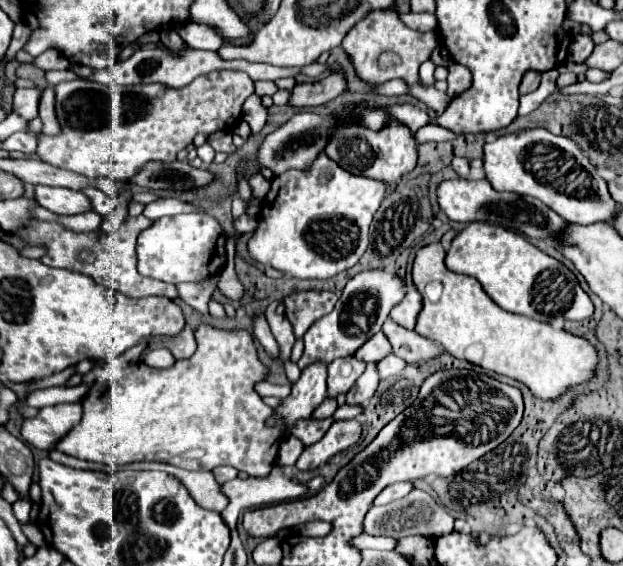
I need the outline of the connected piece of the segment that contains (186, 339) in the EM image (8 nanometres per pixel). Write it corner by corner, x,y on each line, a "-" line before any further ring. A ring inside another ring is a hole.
188,324
182,328
180,334
176,336
154,336
148,344
150,350
154,348
168,348
174,358
188,358
196,350
196,342
192,340
192,328

